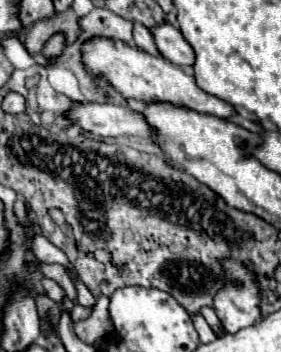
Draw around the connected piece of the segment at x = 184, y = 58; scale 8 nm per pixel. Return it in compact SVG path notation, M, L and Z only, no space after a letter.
M162 23L152 31L152 35L154 35L158 51L170 63L174 63L174 65L192 65L194 63L194 51L176 27L172 27L170 23Z

